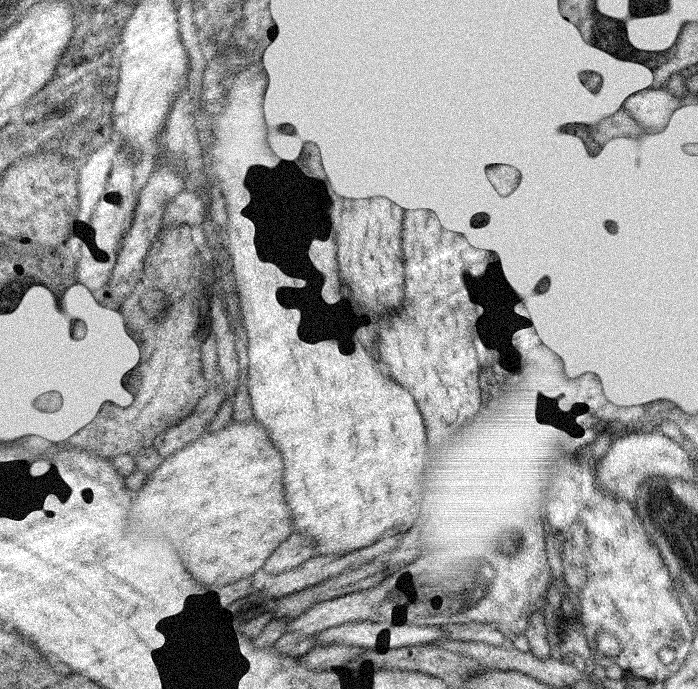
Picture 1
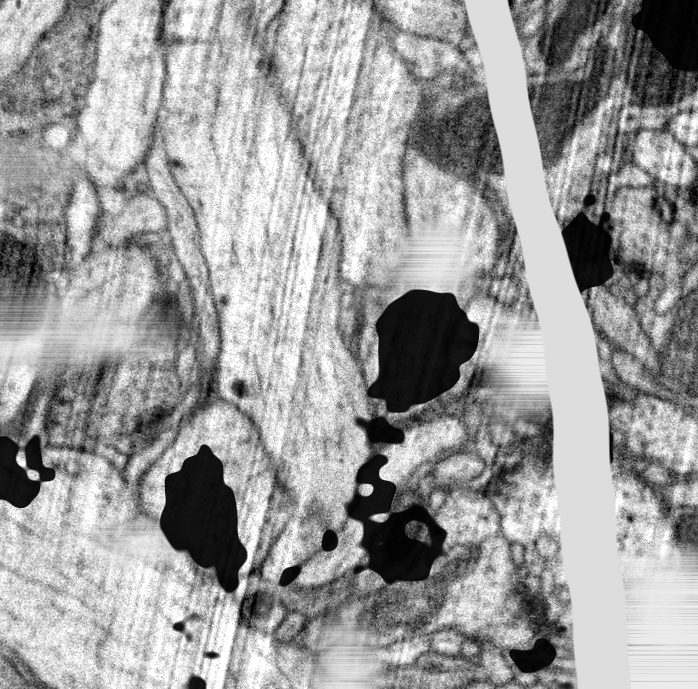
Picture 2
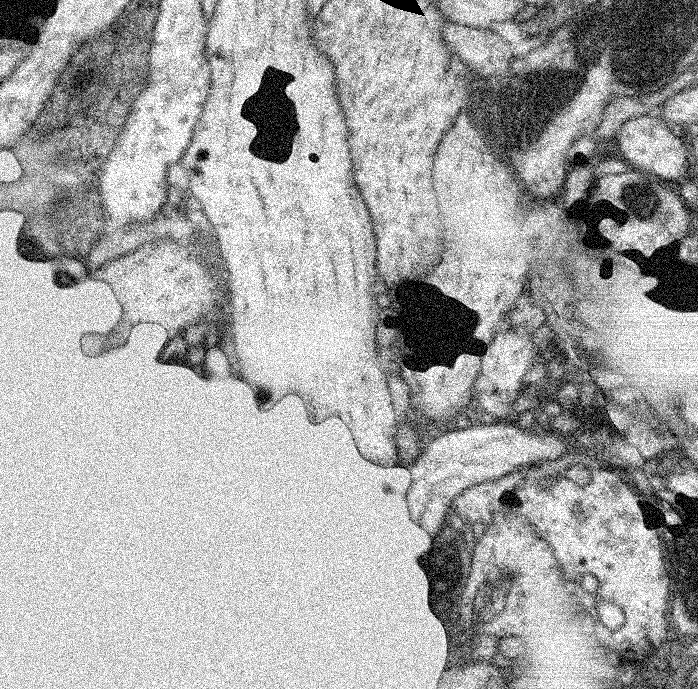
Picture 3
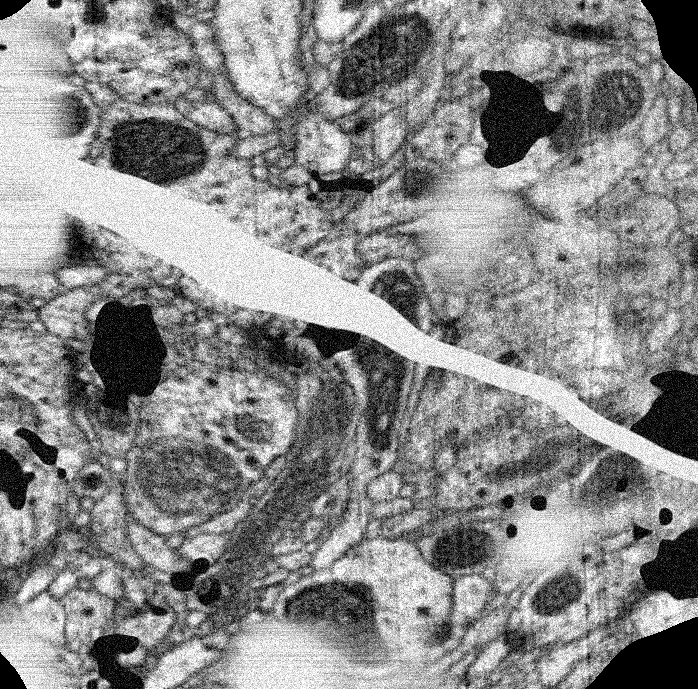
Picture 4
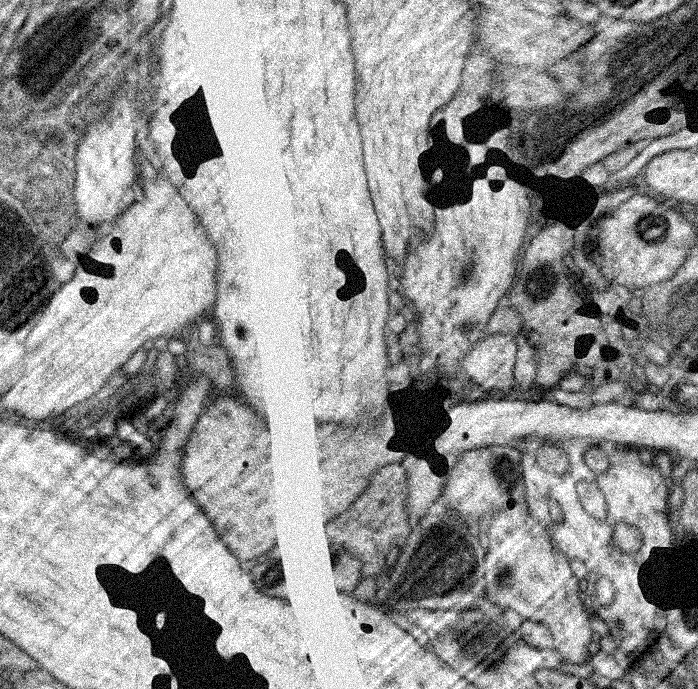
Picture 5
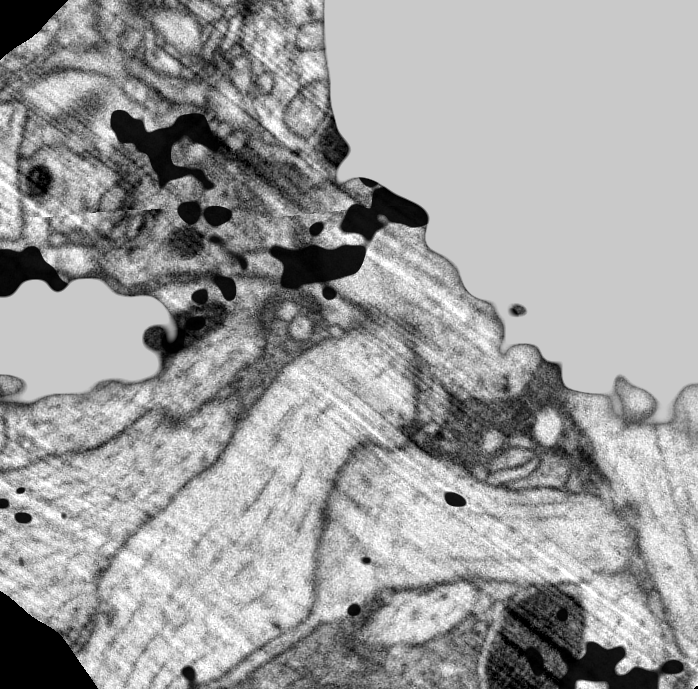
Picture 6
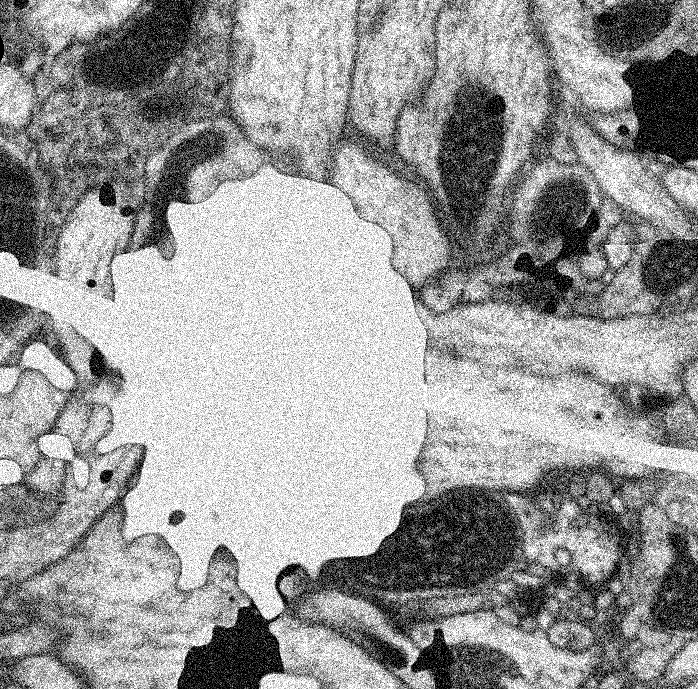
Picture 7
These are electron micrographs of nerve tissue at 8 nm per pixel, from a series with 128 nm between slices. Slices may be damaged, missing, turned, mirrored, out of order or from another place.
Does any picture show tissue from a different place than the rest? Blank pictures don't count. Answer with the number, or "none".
4

